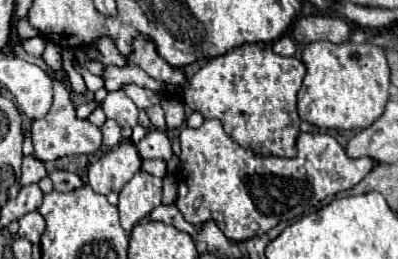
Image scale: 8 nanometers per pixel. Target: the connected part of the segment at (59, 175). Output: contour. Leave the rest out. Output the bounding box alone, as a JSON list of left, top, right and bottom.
[50,170,84,192]

